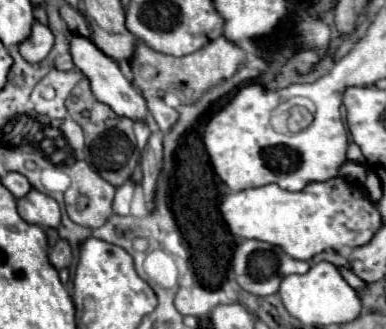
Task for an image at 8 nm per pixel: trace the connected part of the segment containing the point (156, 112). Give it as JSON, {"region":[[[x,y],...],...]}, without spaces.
{"region":[[[149,98],[149,100],[147,100],[147,108],[149,108],[153,120],[157,122],[157,126],[161,128],[163,134],[169,132],[169,128],[177,122],[179,112],[173,110],[173,108],[169,108],[161,98]]]}

